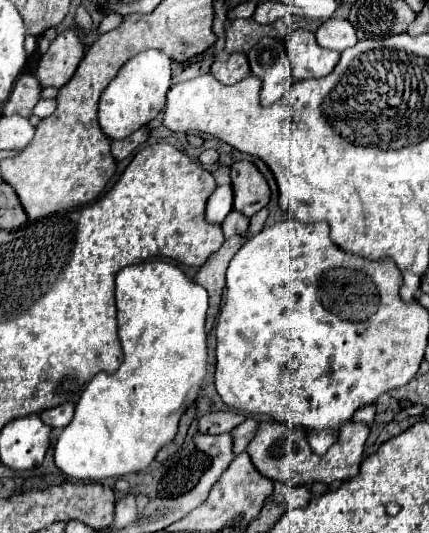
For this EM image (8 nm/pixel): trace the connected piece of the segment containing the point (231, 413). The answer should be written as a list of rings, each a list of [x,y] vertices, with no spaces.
[[[226,409],[226,411],[214,411],[206,413],[204,417],[198,419],[198,431],[208,433],[208,435],[222,435],[230,433],[234,427],[238,427],[246,417],[240,411]]]

